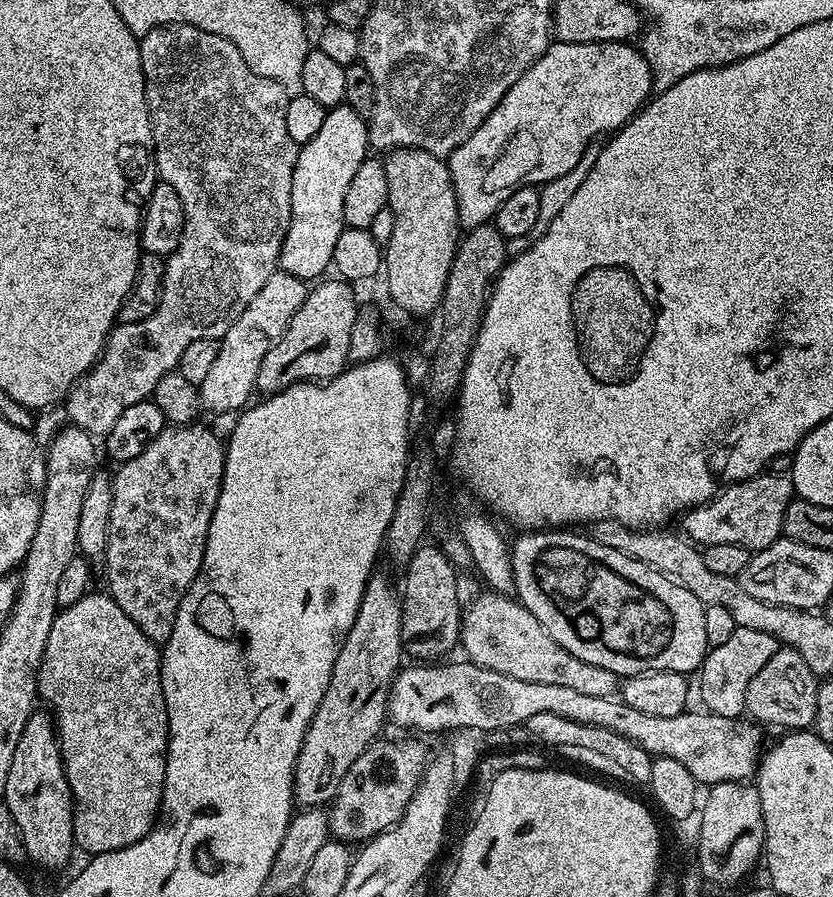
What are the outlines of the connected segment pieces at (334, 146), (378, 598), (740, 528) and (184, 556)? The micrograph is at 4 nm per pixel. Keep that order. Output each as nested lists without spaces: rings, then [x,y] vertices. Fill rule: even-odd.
[[[352,106],[327,109],[318,134],[306,141],[297,154],[293,168],[291,216],[288,227],[282,232],[278,264],[283,271],[305,282],[315,281],[327,273],[324,271],[329,271],[334,242],[346,227],[342,218],[346,186],[350,184],[354,170],[370,152],[368,125],[365,117],[360,117],[356,111]]]
[[[368,577],[354,622],[336,656],[330,686],[298,750],[296,769],[292,772],[292,794],[297,805],[320,806],[335,796],[340,779],[350,770],[354,758],[372,743],[376,728],[386,724],[388,690],[402,664],[400,602],[397,589],[395,592],[388,585],[386,577]]]
[[[761,474],[737,484],[721,487],[706,504],[690,508],[683,513],[683,535],[697,546],[709,544],[733,544],[755,554],[781,539],[784,527],[782,518],[786,506],[794,498],[792,481],[784,474]]]
[[[200,423],[174,424],[164,427],[162,434],[158,434],[158,438],[154,438],[154,442],[150,442],[150,446],[146,446],[146,450],[142,450],[142,454],[138,454],[138,458],[123,461],[117,467],[120,469],[111,477],[112,505],[110,506],[108,520],[108,544],[105,546],[102,559],[102,567],[104,566],[105,570],[108,571],[106,592],[114,602],[118,602],[118,606],[122,606],[122,610],[126,610],[126,618],[130,618],[130,622],[134,622],[134,626],[138,626],[138,630],[142,630],[142,634],[146,634],[146,638],[150,638],[158,646],[163,646],[170,638],[170,634],[174,630],[174,618],[178,614],[178,606],[182,602],[186,590],[192,585],[194,578],[200,572],[200,567],[204,561],[210,522],[218,502],[220,483],[224,477],[225,445],[206,425]]]

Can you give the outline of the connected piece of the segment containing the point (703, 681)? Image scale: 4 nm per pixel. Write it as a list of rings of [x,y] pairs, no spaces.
[[[736,628],[729,639],[717,648],[709,647],[704,663],[698,669],[700,676],[700,700],[705,709],[714,716],[735,720],[745,715],[746,690],[750,686],[750,678],[770,662],[776,653],[778,641],[762,630]]]

